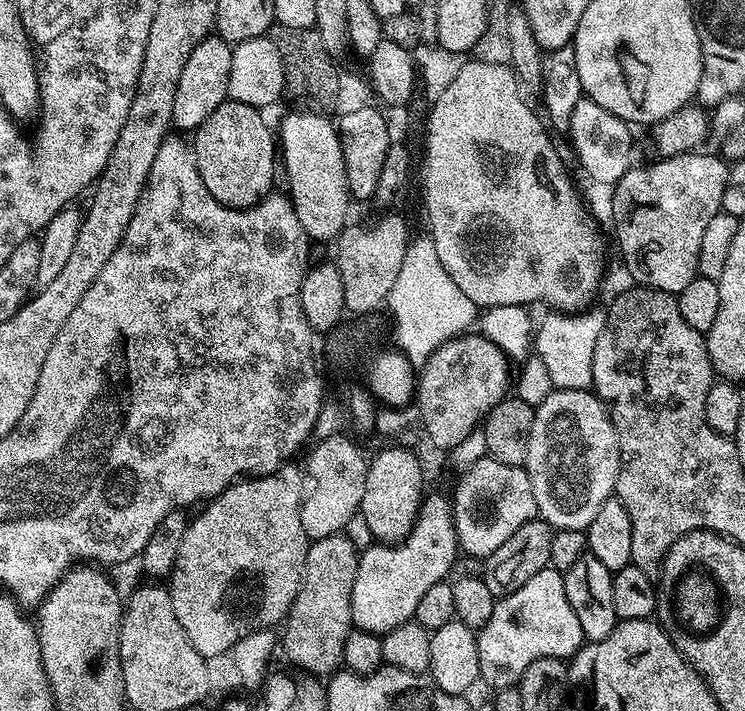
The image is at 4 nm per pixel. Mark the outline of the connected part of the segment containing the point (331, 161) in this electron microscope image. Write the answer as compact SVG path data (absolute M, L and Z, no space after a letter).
M292 112L278 128L278 152L282 157L282 172L288 175L287 195L306 230L309 241L335 241L349 223L346 162L342 158L340 134L335 123L316 112Z

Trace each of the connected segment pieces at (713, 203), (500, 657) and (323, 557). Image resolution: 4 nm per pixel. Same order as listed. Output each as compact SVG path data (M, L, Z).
M697 150L687 152L686 154L678 154L677 156L656 158L653 164L648 164L645 168L632 166L628 169L625 176L617 181L610 192L612 193L612 220L616 223L616 240L620 243L620 256L624 259L624 264L628 267L629 274L636 279L633 281L637 285L679 294L682 290L686 290L686 286L690 286L690 282L694 282L694 278L700 270L698 266L698 252L702 250L702 238L706 231L706 226L709 225L710 218L714 218L714 214L718 214L722 210L722 196L726 190L728 169L729 165L719 155L713 154L713 156L707 156L704 150Z
M551 566L543 568L538 570L538 574L534 574L534 578L530 578L530 582L526 582L526 586L518 586L514 594L499 597L494 606L494 614L490 614L490 622L486 622L486 626L478 630L476 641L480 680L488 683L492 690L519 685L522 674L526 674L526 666L530 666L530 662L538 662L538 658L558 658L567 661L575 656L586 641L578 617L570 607L570 601L566 599L564 573Z
M336 532L309 543L298 598L294 598L292 609L283 621L282 652L284 648L297 669L324 678L341 667L346 634L354 627L352 591L354 578L358 578L359 561L360 552L346 534Z

